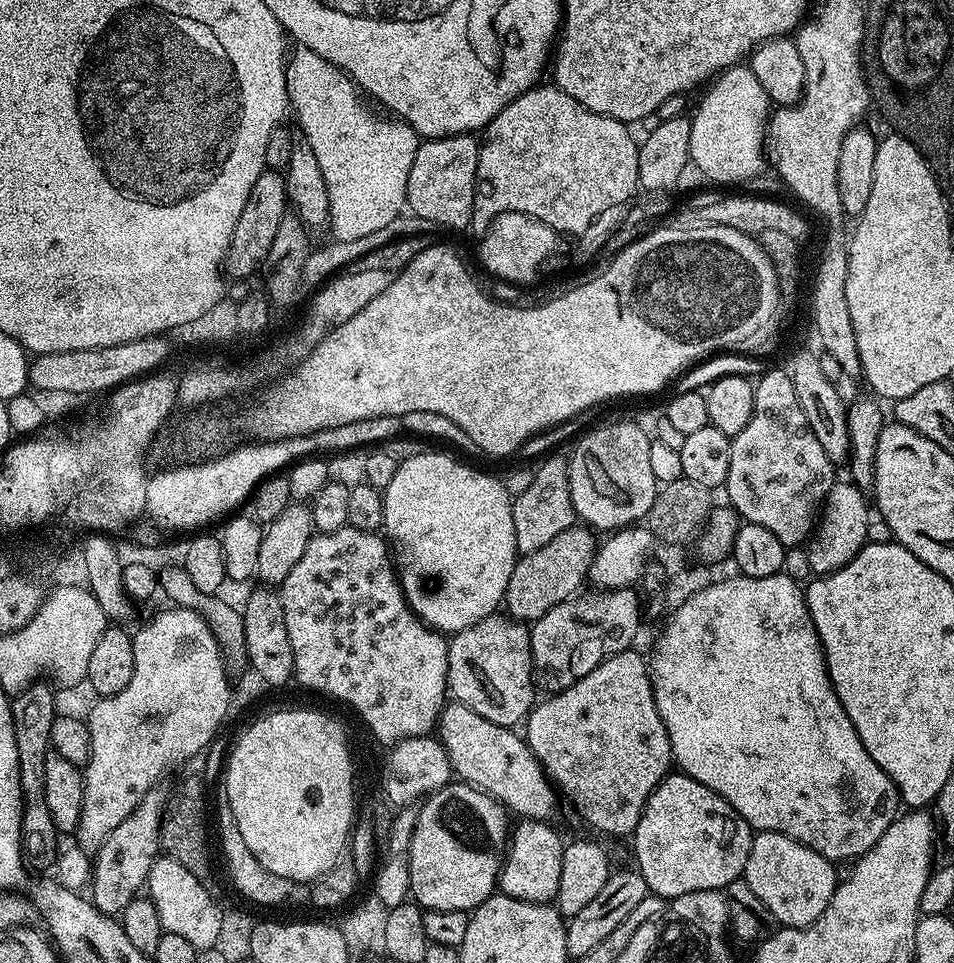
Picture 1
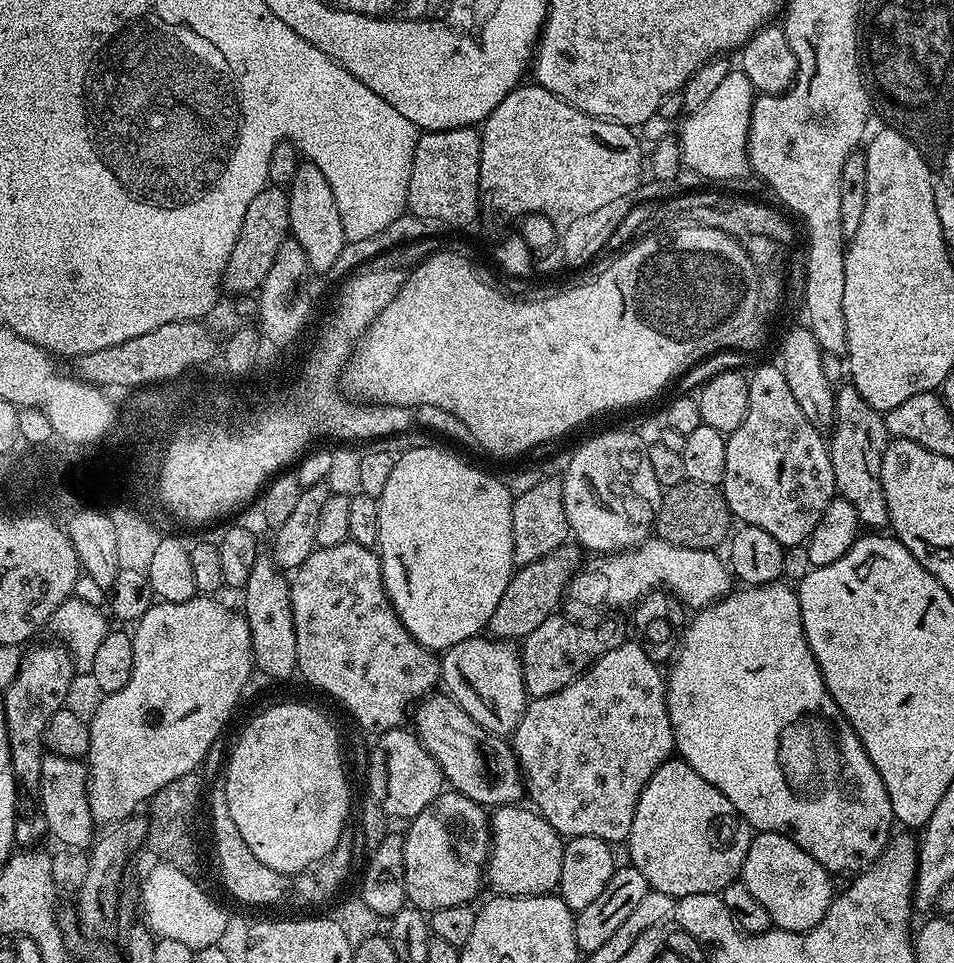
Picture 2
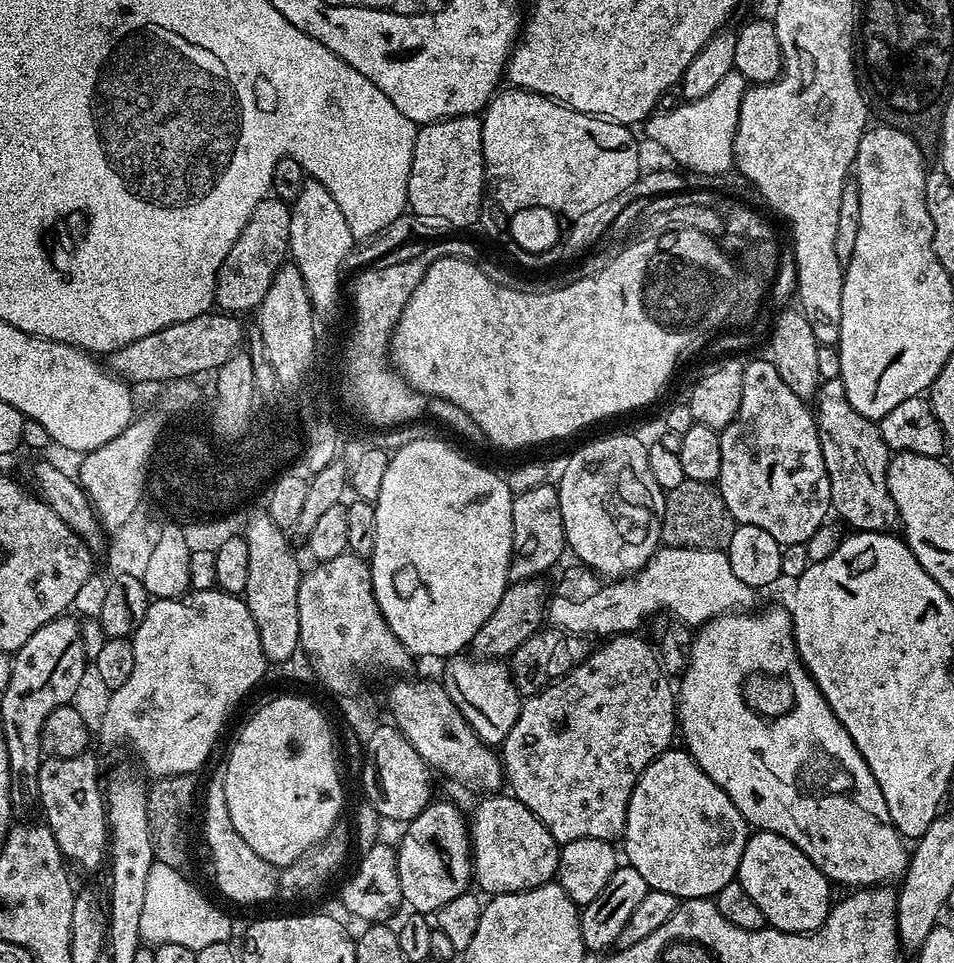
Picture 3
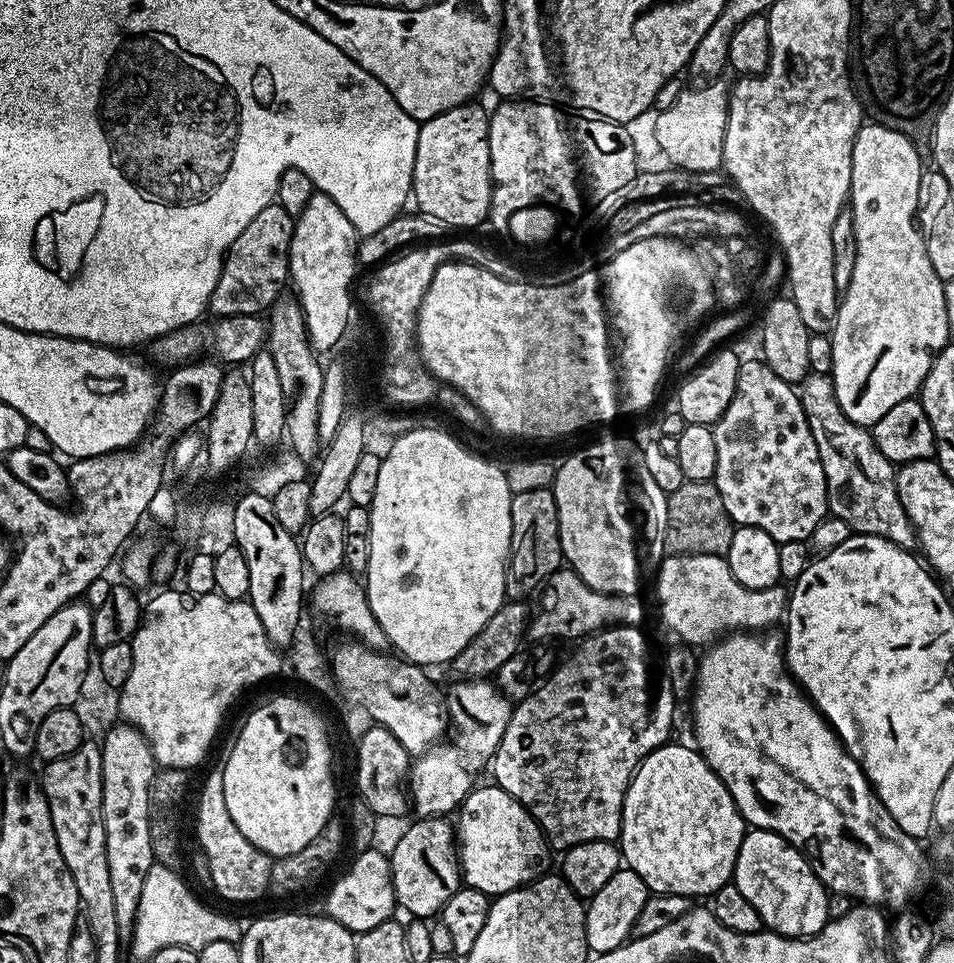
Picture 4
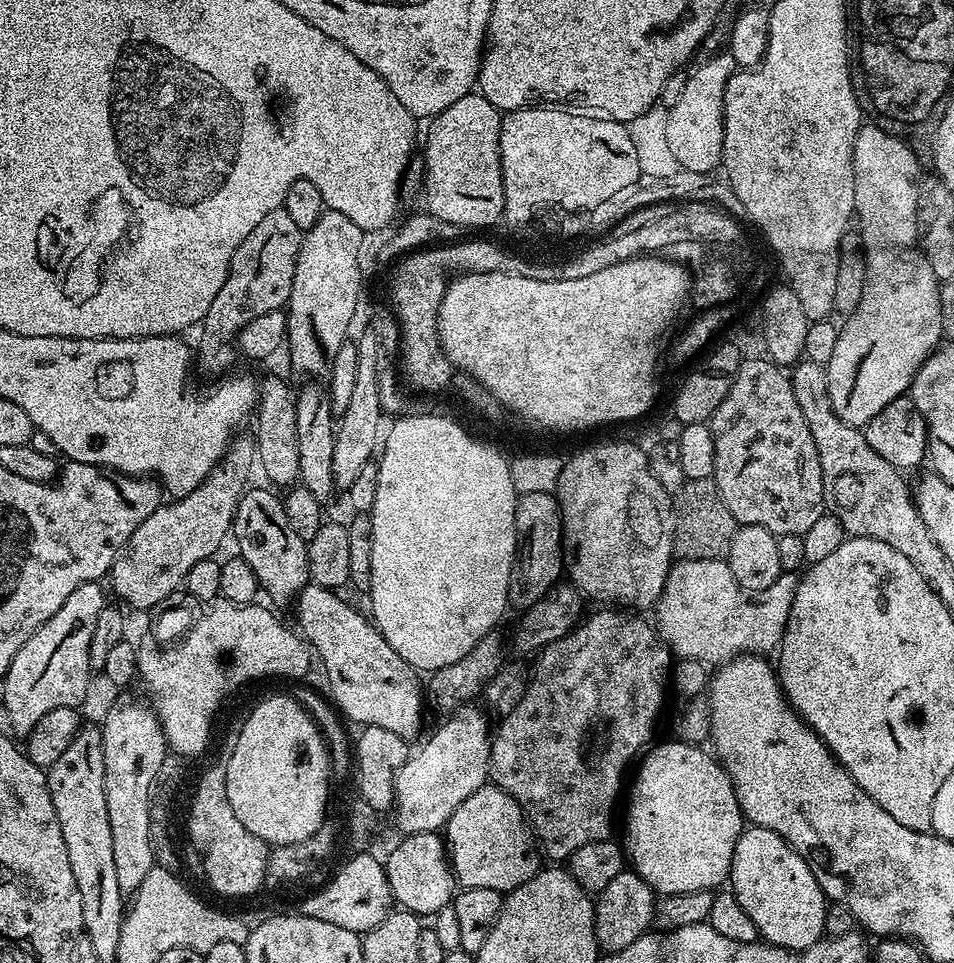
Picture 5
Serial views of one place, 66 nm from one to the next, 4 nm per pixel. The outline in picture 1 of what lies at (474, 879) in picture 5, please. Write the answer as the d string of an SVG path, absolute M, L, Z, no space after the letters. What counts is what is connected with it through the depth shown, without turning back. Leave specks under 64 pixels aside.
M542 820L519 821L520 825L513 827L508 841L508 851L504 854L504 864L500 867L498 888L503 895L510 898L518 898L522 902L534 902L535 904L547 904L555 901L558 894L558 878L562 874L562 854L565 841L551 827L551 823Z

